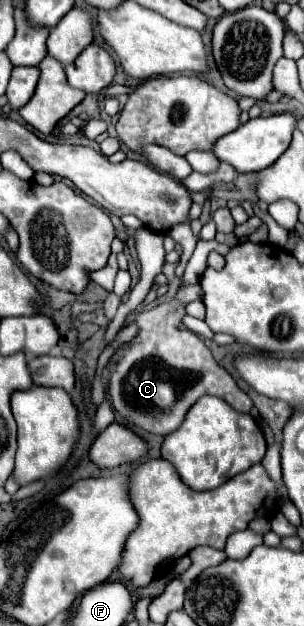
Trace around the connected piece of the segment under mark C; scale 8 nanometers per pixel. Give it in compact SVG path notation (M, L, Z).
M184 284L170 302L162 302L150 312L140 312L130 318L140 326L140 332L116 362L108 382L108 398L128 426L166 436L182 424L190 406L204 394L226 400L238 412L248 412L252 408L248 394L242 392L234 378L214 362L204 342L194 332L180 328L186 304L202 300L202 296L204 292L200 284Z

